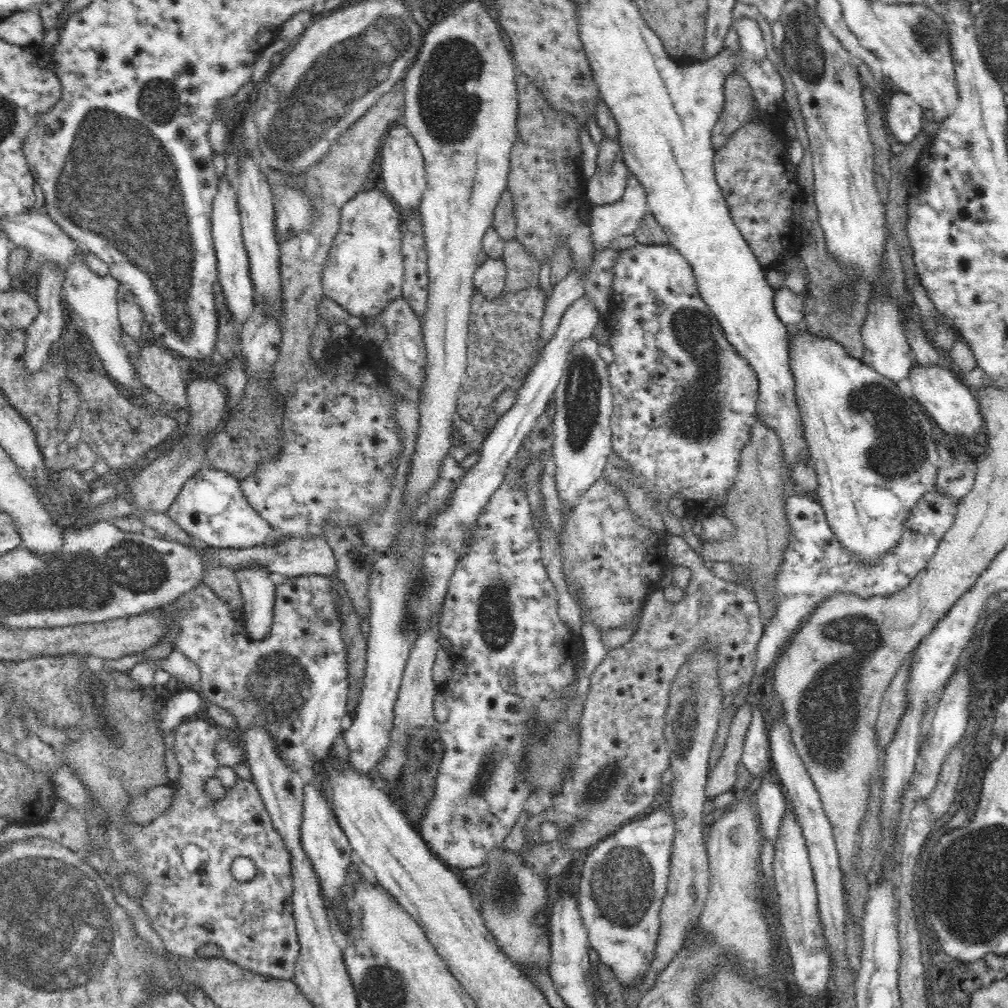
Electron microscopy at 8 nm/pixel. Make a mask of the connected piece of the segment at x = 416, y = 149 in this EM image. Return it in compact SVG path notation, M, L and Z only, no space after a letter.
M398 118L395 128L388 131L388 137L380 147L382 172L386 192L402 213L418 214L426 184L423 154L415 138L405 127L405 119Z

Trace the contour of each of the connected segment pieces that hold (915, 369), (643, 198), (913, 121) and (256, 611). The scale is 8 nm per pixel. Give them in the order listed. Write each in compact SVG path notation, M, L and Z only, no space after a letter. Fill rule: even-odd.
M915 361L910 368L909 380L912 384L913 396L916 396L916 400L924 406L928 414L946 434L972 441L984 438L985 422L977 399L961 378L956 377L950 369L940 364L922 366Z
M629 174L623 197L615 203L598 205L590 210L590 233L594 241L594 254L613 246L620 236L634 234L646 214L647 196L640 181Z
M905 93L891 98L886 110L886 127L897 141L905 145L912 142L923 129L923 109Z
M263 566L232 568L232 570L236 573L236 579L238 579L238 585L240 585L240 592L242 593L242 601L244 601L242 615L247 635L252 640L260 640L260 638L264 638L264 634L268 634L268 630L272 626L276 585L270 580L270 572Z

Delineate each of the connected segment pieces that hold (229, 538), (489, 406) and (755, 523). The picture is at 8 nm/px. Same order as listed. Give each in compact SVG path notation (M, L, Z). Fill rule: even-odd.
M206 462L183 484L176 500L167 510L167 516L172 521L176 521L176 524L182 527L188 537L193 536L206 546L217 549L264 546L268 542L268 538L274 536L271 524L260 517L256 510L250 506L250 503L246 501L240 488L240 481L224 470L210 468Z
M540 286L529 287L517 294L505 292L495 300L488 301L476 287L473 293L468 322L467 343L467 368L461 388L456 394L456 410L461 420L466 420L470 425L483 432L483 438L488 438L494 430L495 422L500 418L493 411L495 400L503 393L504 389L518 392L529 370L539 361L544 354L544 345L540 343L542 317L546 312L545 297Z
M757 417L751 428L749 443L743 446L736 480L721 512L731 520L735 533L726 540L703 541L699 553L703 561L729 562L752 571L764 626L769 623L776 608L776 577L791 537L791 523L788 522L786 512L788 497L782 493L787 476L783 455L778 434Z

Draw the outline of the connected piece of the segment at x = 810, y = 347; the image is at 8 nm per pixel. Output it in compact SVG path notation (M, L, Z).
M791 327L788 333L788 364L790 369L792 369L792 376L795 380L795 399L802 416L803 435L811 454L811 462L813 462L816 471L816 500L821 504L829 527L839 540L839 543L848 552L855 554L857 558L861 558L864 564L866 562L874 562L880 556L884 556L884 552L893 550L894 546L900 542L902 532L904 532L904 520L908 518L908 512L912 511L912 508L916 506L916 502L922 498L922 494L926 490L932 489L932 486L935 486L938 470L938 466L936 466L938 452L936 452L934 440L930 440L930 444L928 444L928 438L926 438L926 432L924 432L920 420L911 418L913 416L912 408L910 406L900 406L900 404L904 404L904 394L892 379L874 370L874 367L864 364L860 358L852 358L852 356L846 353L843 344L830 338L820 338L812 335L812 333L806 331L806 328L798 331Z

